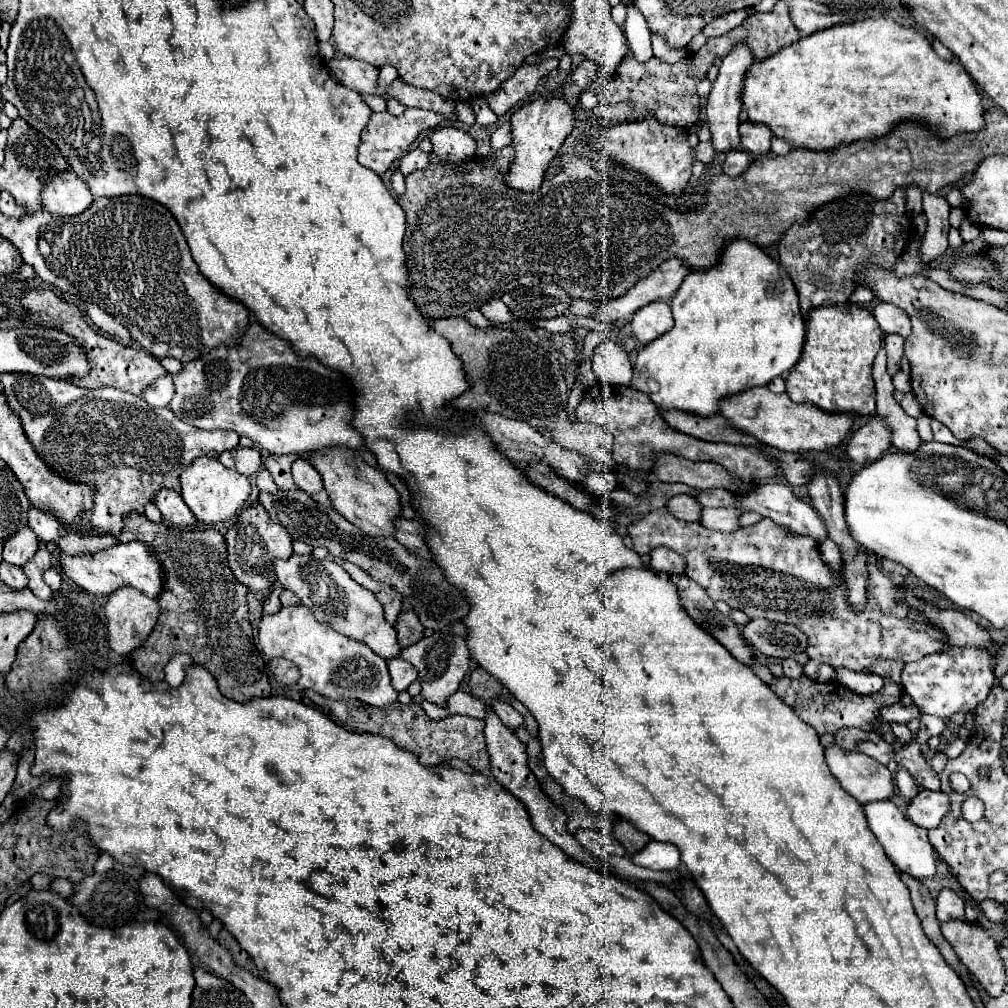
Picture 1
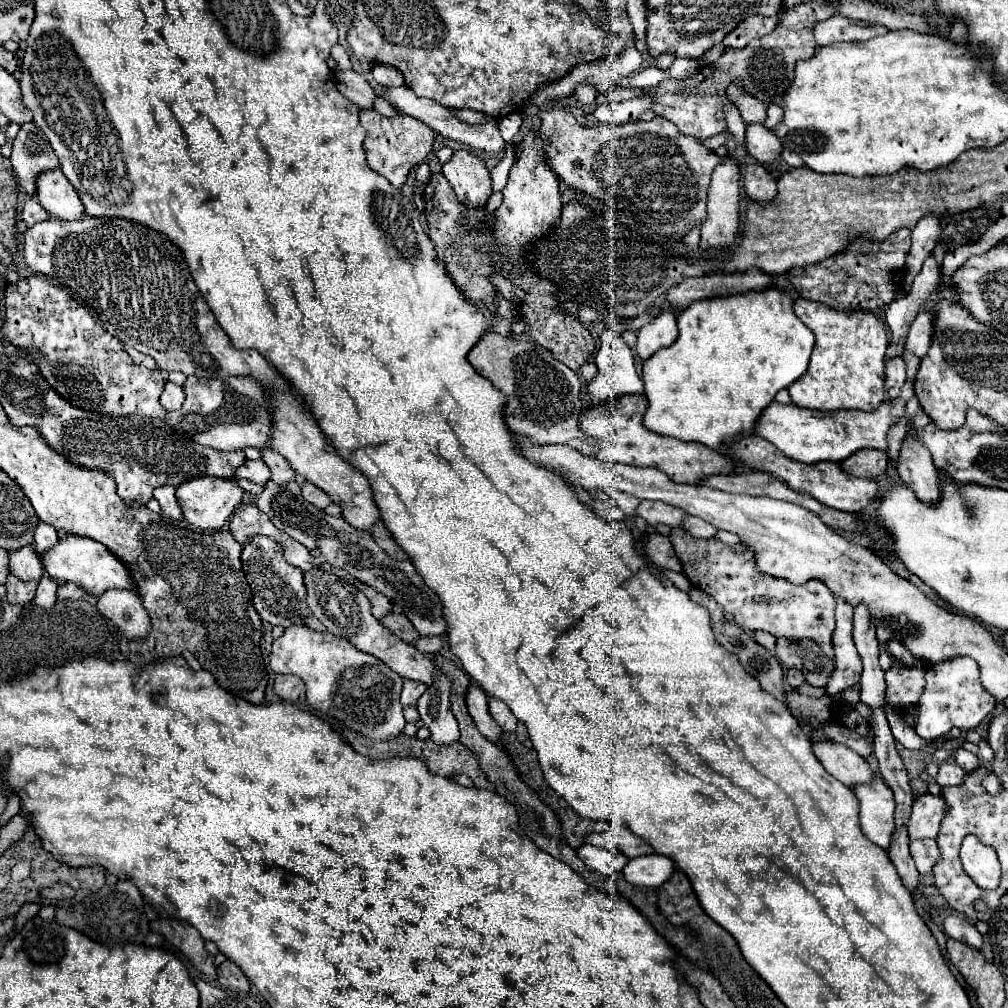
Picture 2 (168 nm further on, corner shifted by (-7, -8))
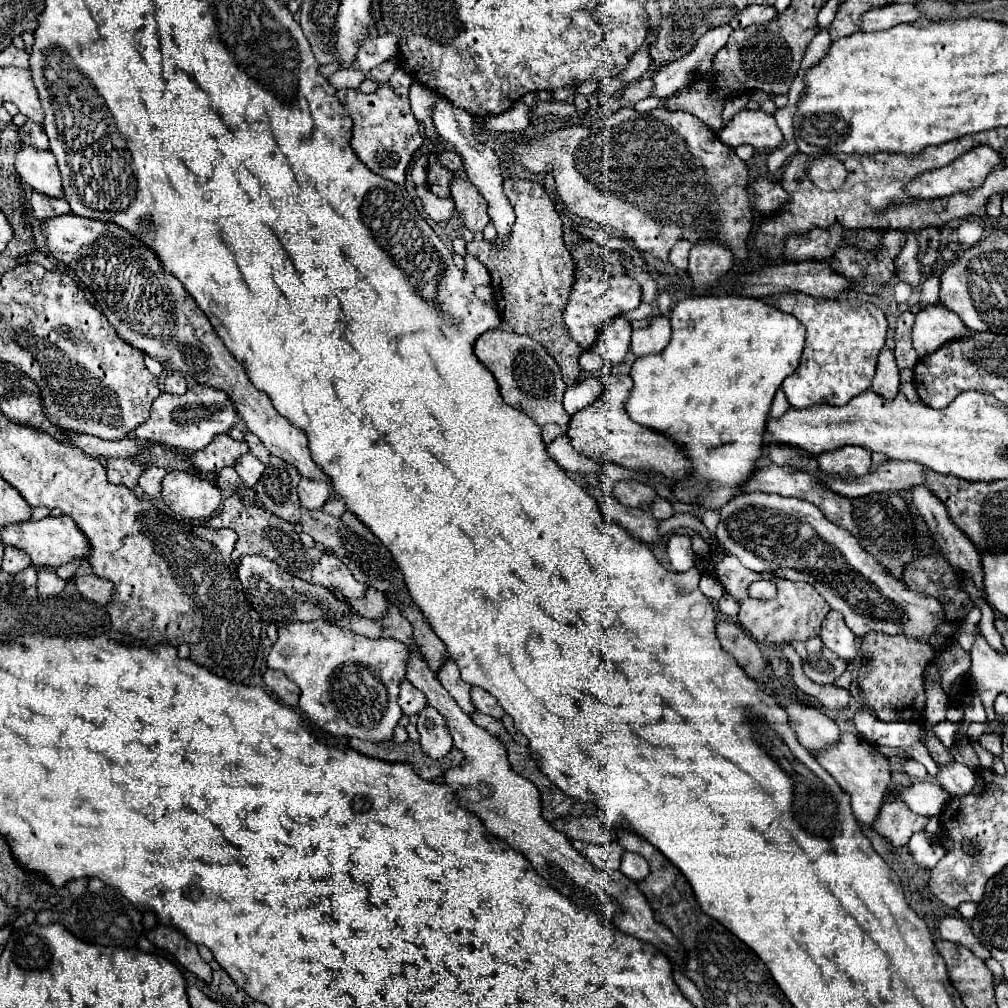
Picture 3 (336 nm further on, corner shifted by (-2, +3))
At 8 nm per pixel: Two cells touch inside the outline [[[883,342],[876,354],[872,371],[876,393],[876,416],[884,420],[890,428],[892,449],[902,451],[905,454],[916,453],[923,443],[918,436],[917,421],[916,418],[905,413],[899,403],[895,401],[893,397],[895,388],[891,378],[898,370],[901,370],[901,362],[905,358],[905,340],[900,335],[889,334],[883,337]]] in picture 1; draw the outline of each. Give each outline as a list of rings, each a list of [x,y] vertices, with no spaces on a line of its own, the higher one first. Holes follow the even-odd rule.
[[[889,334],[883,337],[887,355],[887,371],[893,376],[901,370],[901,362],[905,358],[905,340],[900,335]]]
[[[884,343],[876,354],[872,375],[875,382],[876,416],[884,420],[890,428],[892,449],[905,454],[916,453],[923,441],[918,436],[916,418],[905,413],[893,397],[895,388],[887,371]]]

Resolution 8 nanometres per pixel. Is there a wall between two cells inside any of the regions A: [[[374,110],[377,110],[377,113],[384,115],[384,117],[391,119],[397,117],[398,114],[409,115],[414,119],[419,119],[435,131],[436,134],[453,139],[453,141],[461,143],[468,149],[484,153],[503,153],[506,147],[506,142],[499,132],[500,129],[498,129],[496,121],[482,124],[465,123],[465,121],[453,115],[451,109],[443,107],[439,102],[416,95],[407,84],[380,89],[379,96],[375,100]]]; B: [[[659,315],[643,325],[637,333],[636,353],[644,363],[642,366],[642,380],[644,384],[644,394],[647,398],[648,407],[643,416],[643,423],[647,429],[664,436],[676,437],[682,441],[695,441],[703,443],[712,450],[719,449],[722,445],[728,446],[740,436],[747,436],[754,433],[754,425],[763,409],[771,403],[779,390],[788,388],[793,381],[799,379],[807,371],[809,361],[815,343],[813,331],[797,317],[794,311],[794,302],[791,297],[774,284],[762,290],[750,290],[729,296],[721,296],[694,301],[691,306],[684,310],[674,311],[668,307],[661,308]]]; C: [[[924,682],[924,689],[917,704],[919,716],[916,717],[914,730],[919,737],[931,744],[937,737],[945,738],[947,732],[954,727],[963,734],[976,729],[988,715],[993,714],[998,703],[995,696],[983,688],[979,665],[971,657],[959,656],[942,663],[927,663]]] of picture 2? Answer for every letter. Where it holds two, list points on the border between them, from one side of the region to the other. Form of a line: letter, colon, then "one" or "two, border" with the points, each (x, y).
A: two, border (379, 97), (384, 98), (398, 113)
B: two, border (677, 313), (675, 316), (678, 329), (676, 339), (669, 346), (656, 350), (644, 361)
C: one

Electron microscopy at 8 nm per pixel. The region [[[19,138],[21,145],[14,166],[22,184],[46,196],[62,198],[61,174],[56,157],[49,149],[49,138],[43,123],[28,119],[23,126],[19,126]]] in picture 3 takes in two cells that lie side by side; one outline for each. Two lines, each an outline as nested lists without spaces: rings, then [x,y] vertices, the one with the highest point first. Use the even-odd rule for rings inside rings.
[[[28,119],[23,126],[19,126],[19,138],[21,145],[30,145],[39,150],[49,149],[49,138],[43,123],[38,124]]]
[[[20,145],[14,166],[22,184],[46,196],[63,197],[61,174],[50,149],[39,150],[30,145]]]

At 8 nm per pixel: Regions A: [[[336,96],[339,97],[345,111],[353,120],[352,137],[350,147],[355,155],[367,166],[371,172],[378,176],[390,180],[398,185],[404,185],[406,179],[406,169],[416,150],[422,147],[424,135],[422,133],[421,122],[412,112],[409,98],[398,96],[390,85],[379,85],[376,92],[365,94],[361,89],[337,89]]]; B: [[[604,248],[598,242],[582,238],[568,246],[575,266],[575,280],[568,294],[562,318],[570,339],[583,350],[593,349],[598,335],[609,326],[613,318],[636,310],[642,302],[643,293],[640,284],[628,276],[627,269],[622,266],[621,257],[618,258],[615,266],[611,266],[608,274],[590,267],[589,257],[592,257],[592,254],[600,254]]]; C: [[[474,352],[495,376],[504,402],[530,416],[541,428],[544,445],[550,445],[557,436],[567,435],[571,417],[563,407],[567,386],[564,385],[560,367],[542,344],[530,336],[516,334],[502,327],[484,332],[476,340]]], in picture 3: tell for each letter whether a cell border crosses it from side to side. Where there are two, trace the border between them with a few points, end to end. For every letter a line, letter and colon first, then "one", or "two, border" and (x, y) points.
A: one
B: one
C: one

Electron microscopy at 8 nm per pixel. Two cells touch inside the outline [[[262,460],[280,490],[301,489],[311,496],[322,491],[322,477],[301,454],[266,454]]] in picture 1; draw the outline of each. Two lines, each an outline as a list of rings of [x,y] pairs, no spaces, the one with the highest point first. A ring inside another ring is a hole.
[[[266,454],[262,457],[263,468],[269,471],[272,475],[272,480],[280,490],[291,491],[297,489],[292,477],[291,468],[294,461],[301,458],[301,454]]]
[[[301,457],[297,461],[294,461],[291,472],[297,489],[301,489],[301,491],[311,496],[322,491],[322,477],[307,459]]]

